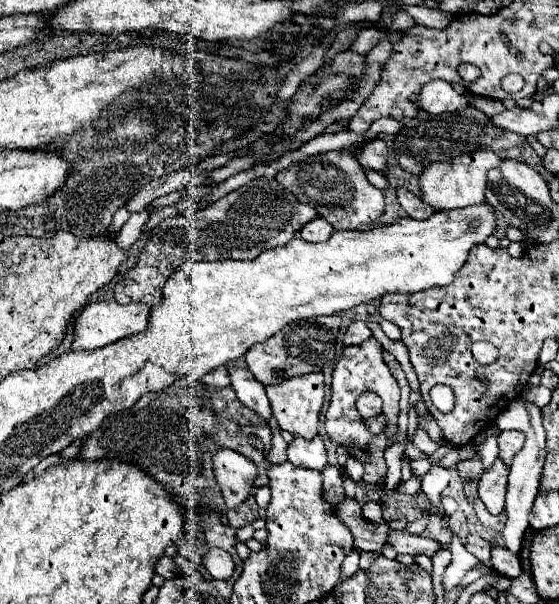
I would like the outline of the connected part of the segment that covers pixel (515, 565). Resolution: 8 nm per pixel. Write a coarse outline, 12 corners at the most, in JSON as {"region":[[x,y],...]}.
{"region":[[493,548],[493,568],[513,578],[523,572],[519,558],[505,548]]}

